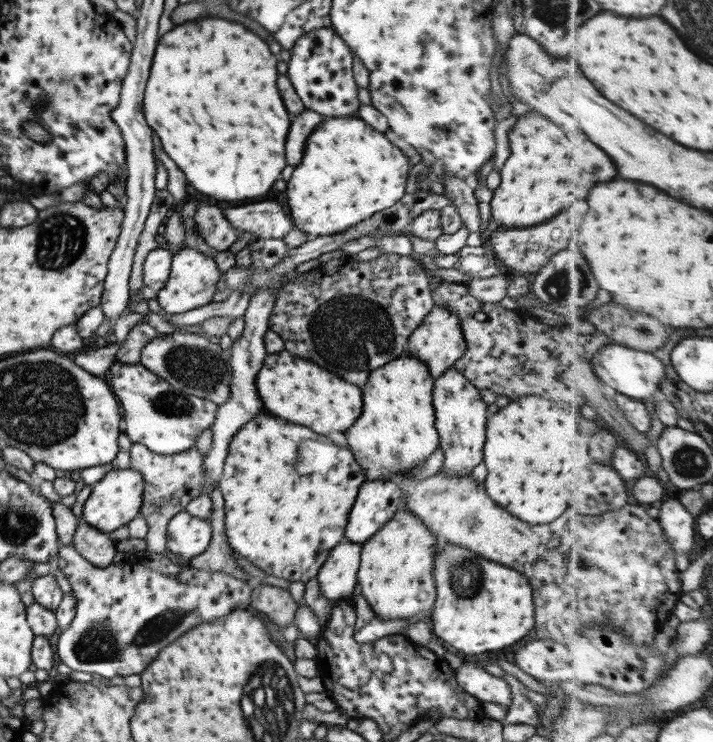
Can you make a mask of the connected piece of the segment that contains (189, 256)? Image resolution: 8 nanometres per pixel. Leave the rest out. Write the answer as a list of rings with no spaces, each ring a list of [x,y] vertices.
[[[181,248],[171,258],[168,279],[157,292],[156,302],[163,313],[170,315],[193,311],[212,302],[215,284],[221,276],[211,257],[191,248]]]

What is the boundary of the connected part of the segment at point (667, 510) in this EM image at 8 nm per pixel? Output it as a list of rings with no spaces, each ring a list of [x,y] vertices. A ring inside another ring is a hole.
[[[680,498],[665,499],[660,506],[659,524],[663,526],[676,554],[693,550],[697,517],[688,511]]]

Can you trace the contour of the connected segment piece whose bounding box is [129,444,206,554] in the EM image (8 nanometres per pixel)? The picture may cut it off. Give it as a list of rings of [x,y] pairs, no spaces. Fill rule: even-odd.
[[[142,444],[130,445],[130,467],[141,473],[143,479],[142,503],[138,515],[147,523],[146,550],[157,554],[166,549],[165,531],[167,521],[175,514],[184,511],[186,504],[199,496],[200,486],[206,481],[204,473],[204,454],[188,448],[172,455],[158,455]]]

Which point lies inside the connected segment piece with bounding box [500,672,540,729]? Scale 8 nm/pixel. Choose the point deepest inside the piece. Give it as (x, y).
(520, 711)

